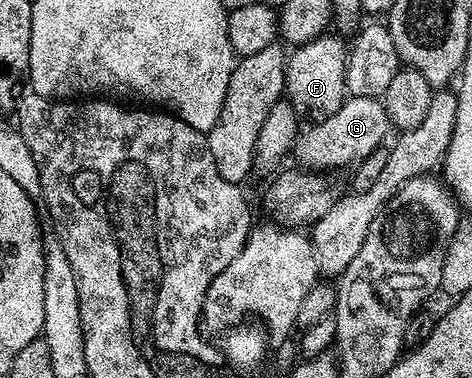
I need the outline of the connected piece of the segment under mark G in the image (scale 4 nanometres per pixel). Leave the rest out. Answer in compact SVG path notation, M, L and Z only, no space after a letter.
M347 96L335 114L307 128L299 132L292 148L292 157L306 171L334 171L330 169L342 169L345 165L357 166L366 156L383 148L382 140L392 133L385 104L376 97Z

